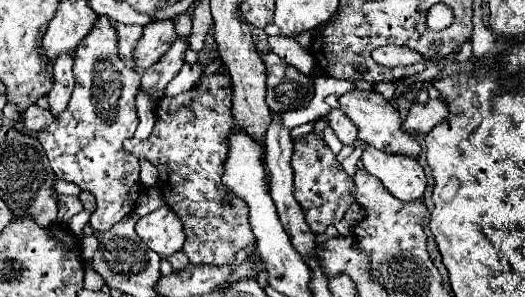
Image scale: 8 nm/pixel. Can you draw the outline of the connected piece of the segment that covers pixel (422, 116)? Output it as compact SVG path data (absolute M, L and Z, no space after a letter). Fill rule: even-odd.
M444 98L428 100L426 104L416 102L410 108L408 118L402 128L406 132L414 132L414 134L428 134L436 124L440 124L446 118L448 118L448 106L446 106Z

